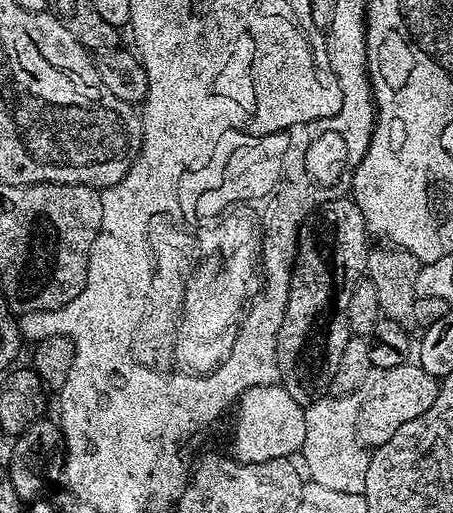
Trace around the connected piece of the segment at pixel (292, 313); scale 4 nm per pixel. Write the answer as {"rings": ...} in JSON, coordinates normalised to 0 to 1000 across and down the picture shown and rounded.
{"rings":[[[773,382],[711,396],[671,425],[669,439],[660,442],[660,476],[651,515],[642,522],[634,598],[616,624],[620,647],[611,655],[611,710],[616,745],[664,793],[684,791],[728,762],[744,710],[753,710],[753,694],[762,688],[762,671],[779,657],[770,639],[770,577],[786,548],[804,540],[810,524],[810,464],[815,450],[806,421],[797,421],[797,405],[788,405],[784,388]]]}

